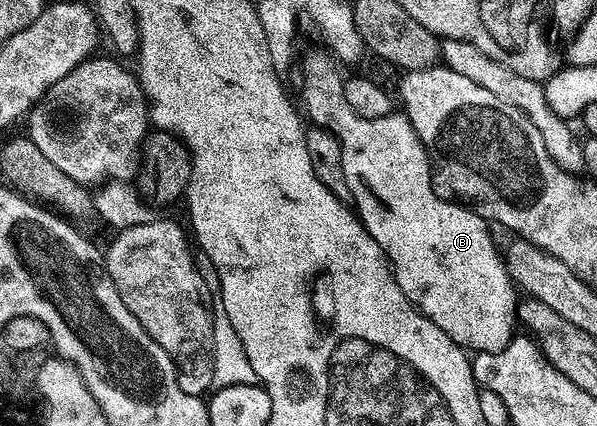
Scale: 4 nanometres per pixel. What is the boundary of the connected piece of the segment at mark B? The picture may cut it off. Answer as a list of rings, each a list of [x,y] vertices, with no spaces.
[[[322,49],[303,61],[304,115],[313,124],[330,130],[338,137],[339,145],[342,146],[344,177],[351,190],[356,214],[386,254],[386,260],[394,272],[394,280],[410,303],[423,315],[427,315],[436,326],[444,329],[444,333],[448,333],[448,337],[452,337],[452,341],[456,341],[464,349],[474,353],[504,349],[516,335],[516,288],[506,272],[503,252],[498,252],[498,247],[490,236],[491,224],[480,218],[469,206],[449,198],[441,199],[434,192],[436,183],[432,178],[426,147],[419,143],[416,129],[410,128],[409,119],[387,117],[365,120],[364,117],[354,115],[351,105],[345,101],[344,79],[343,76],[338,76],[338,69],[340,67],[334,55]]]

